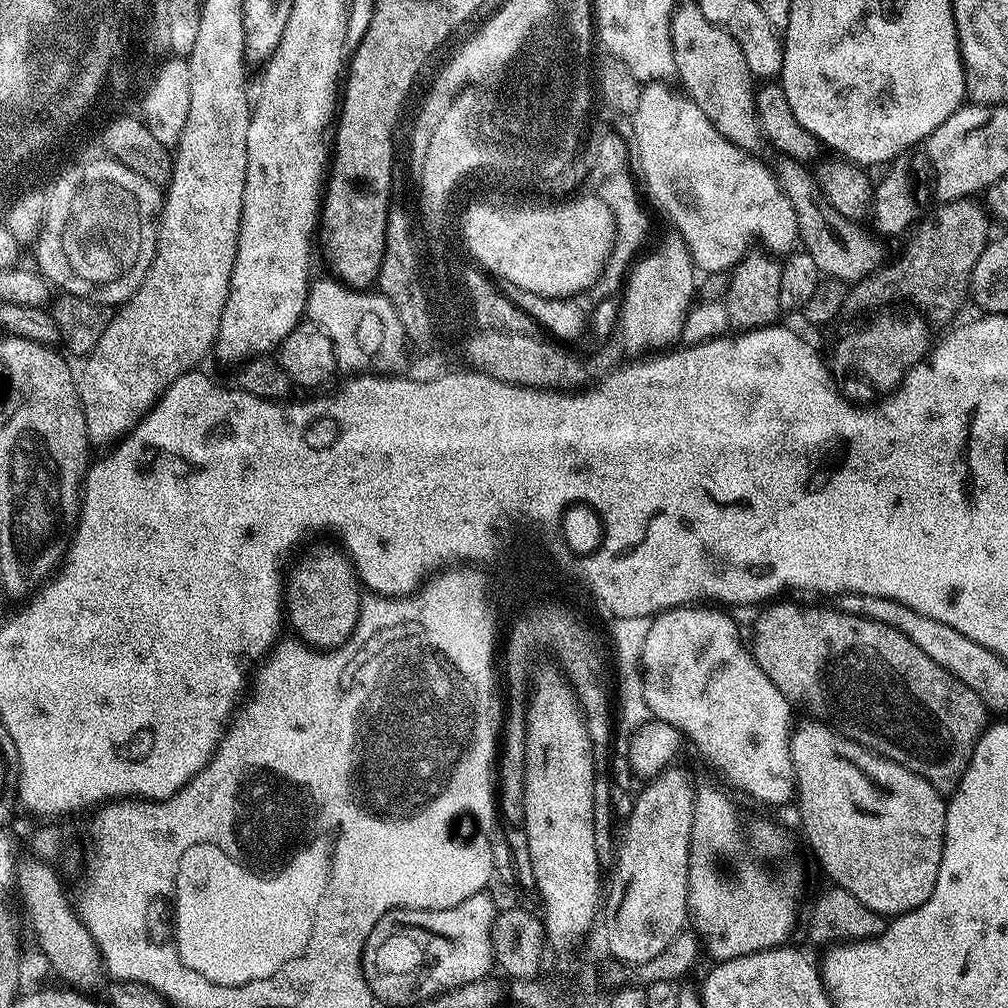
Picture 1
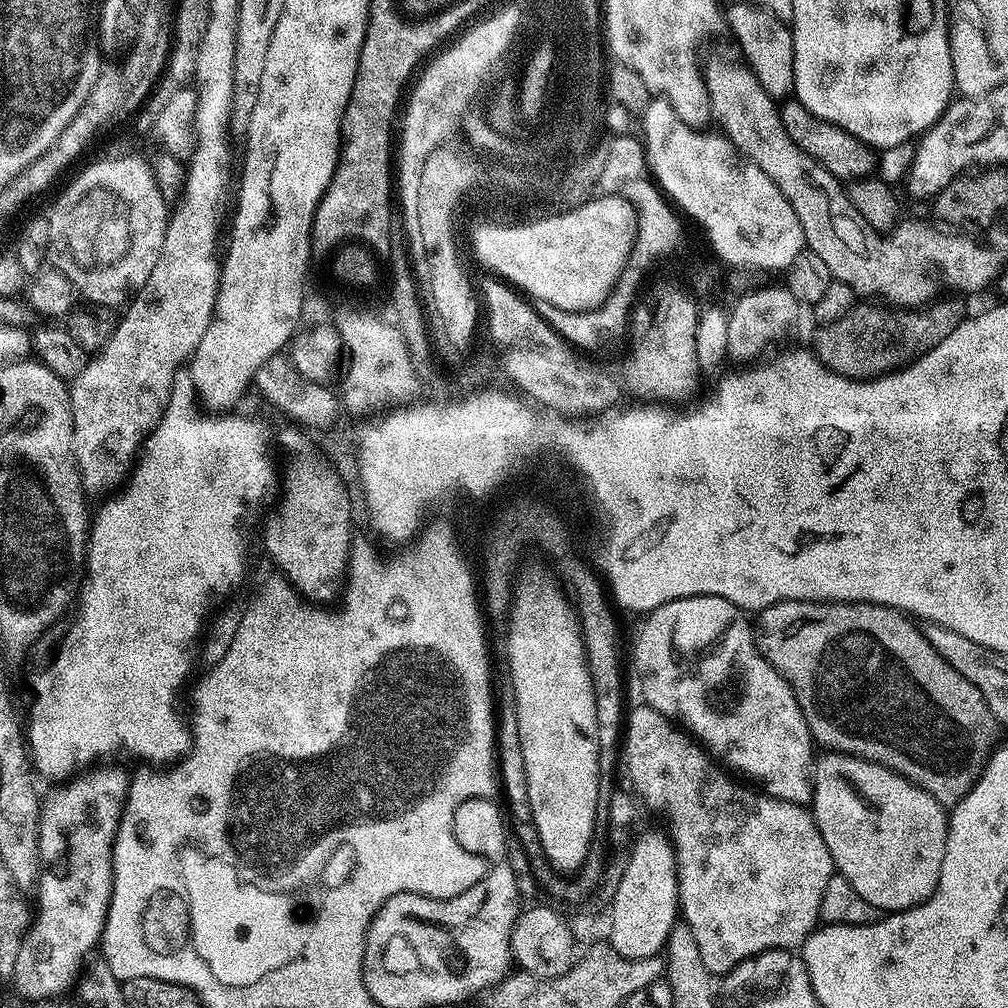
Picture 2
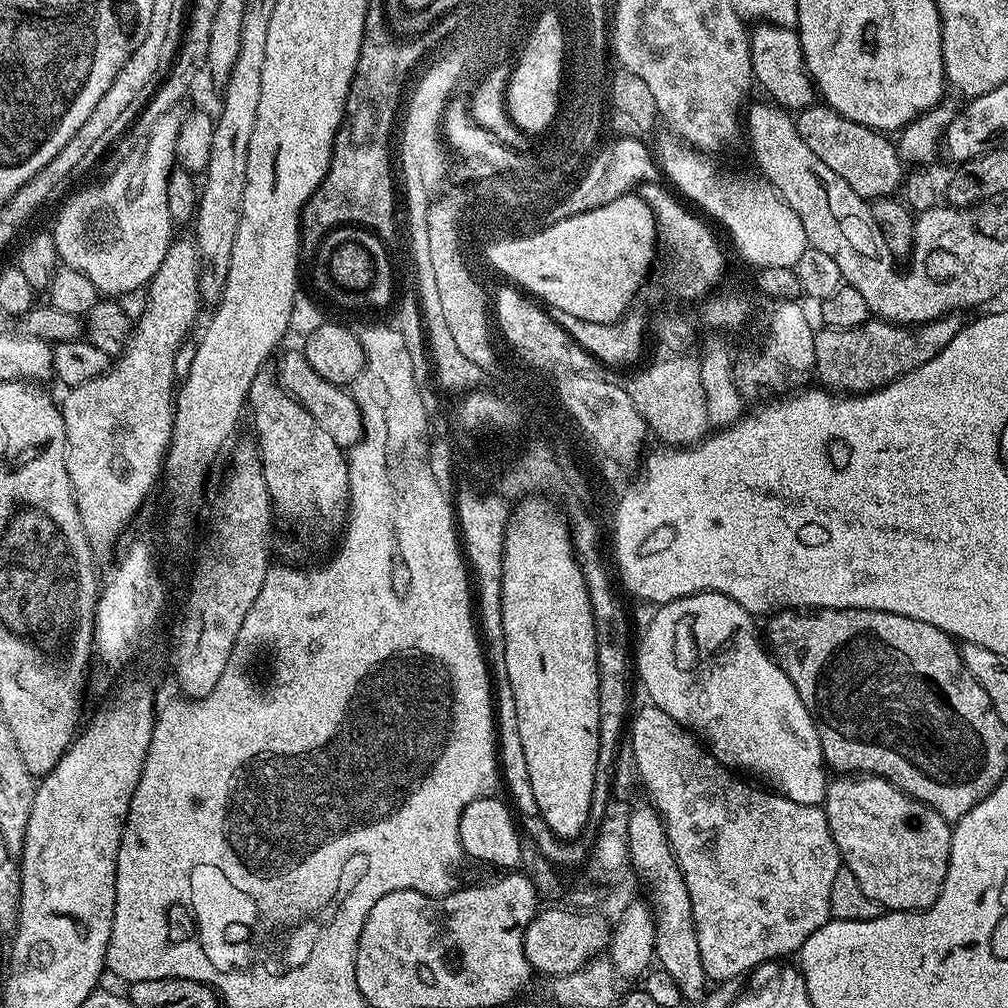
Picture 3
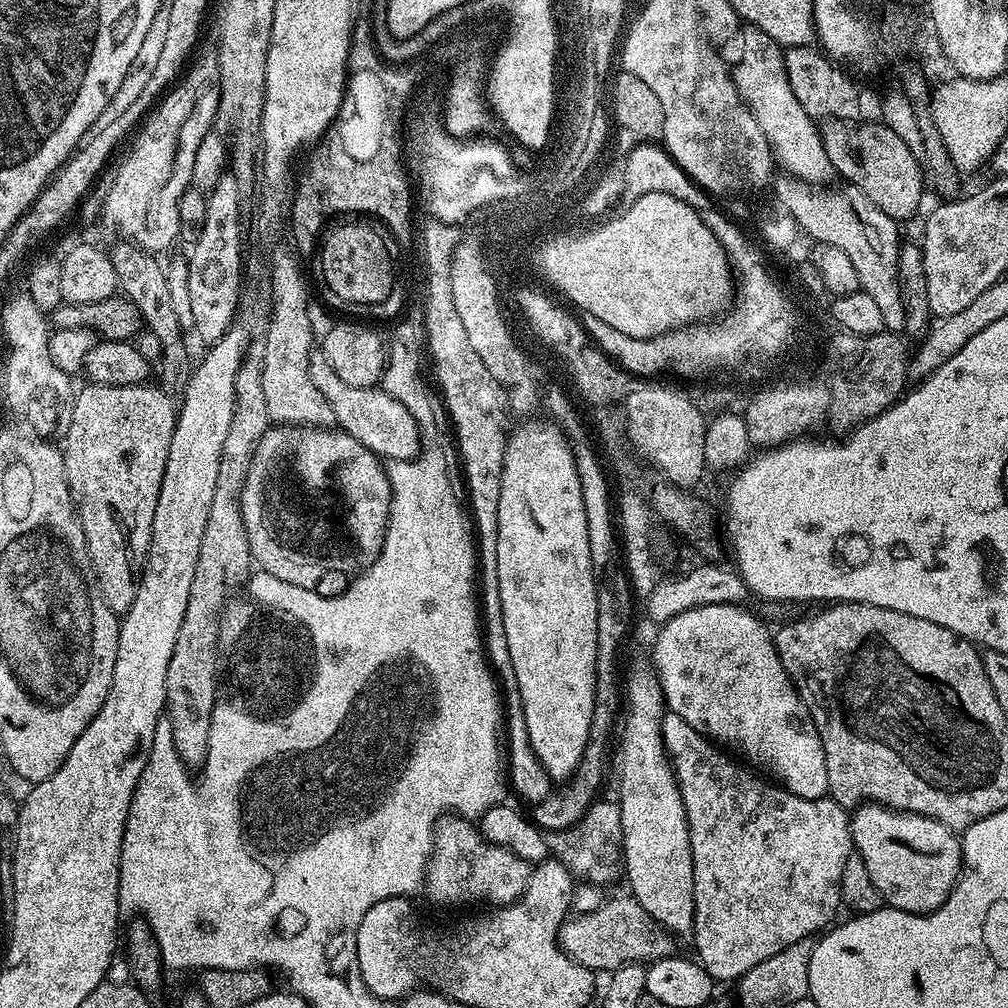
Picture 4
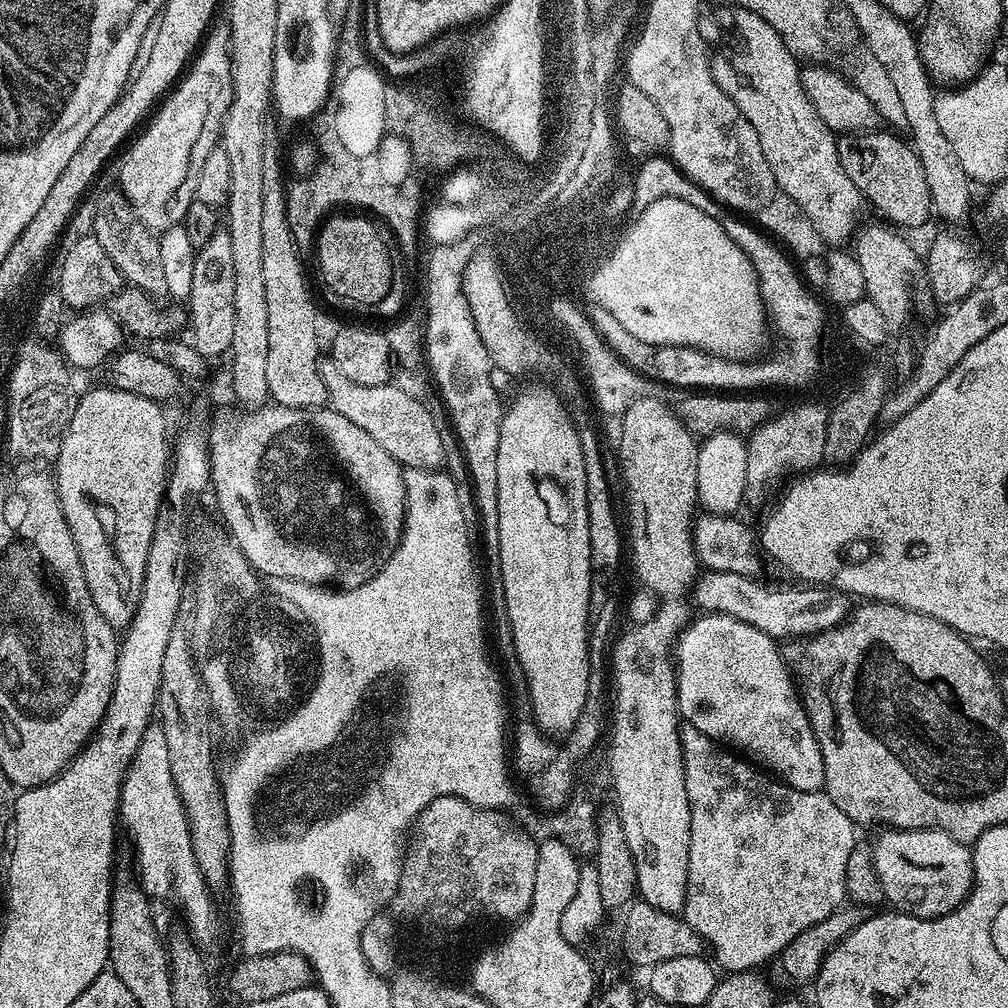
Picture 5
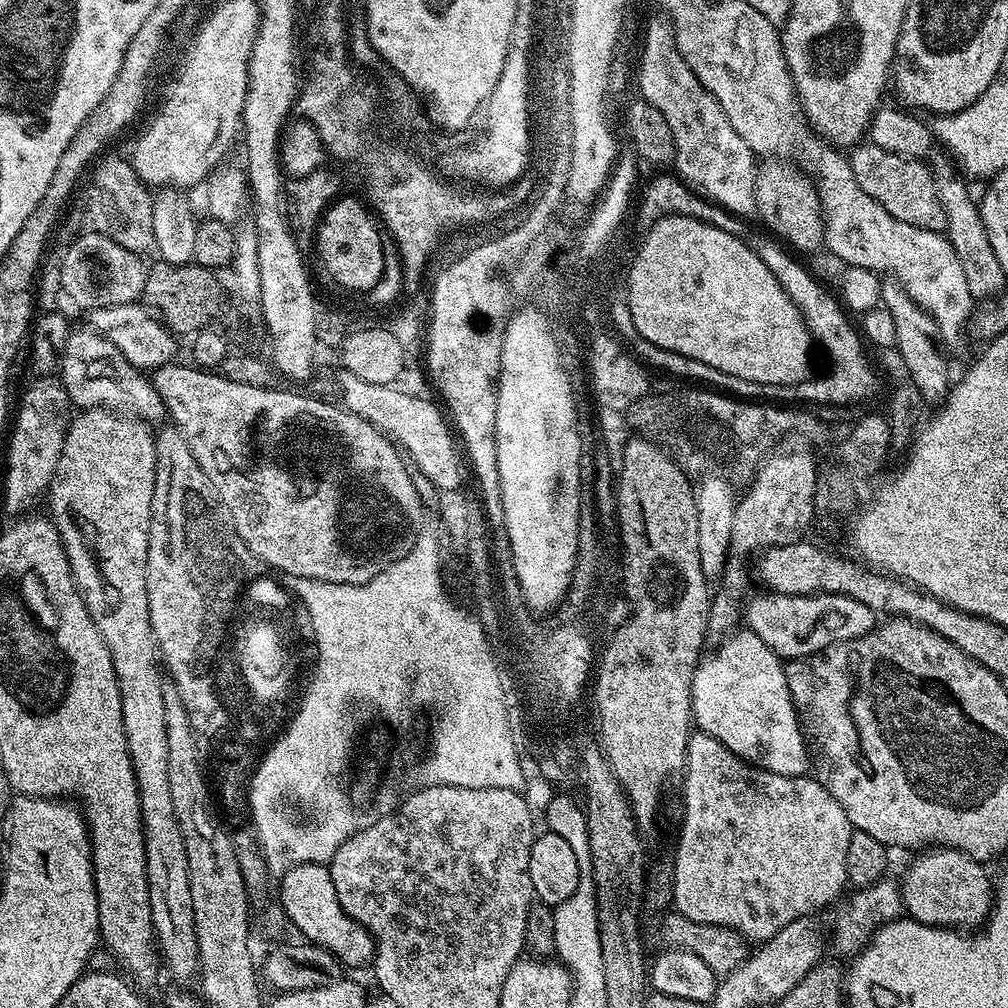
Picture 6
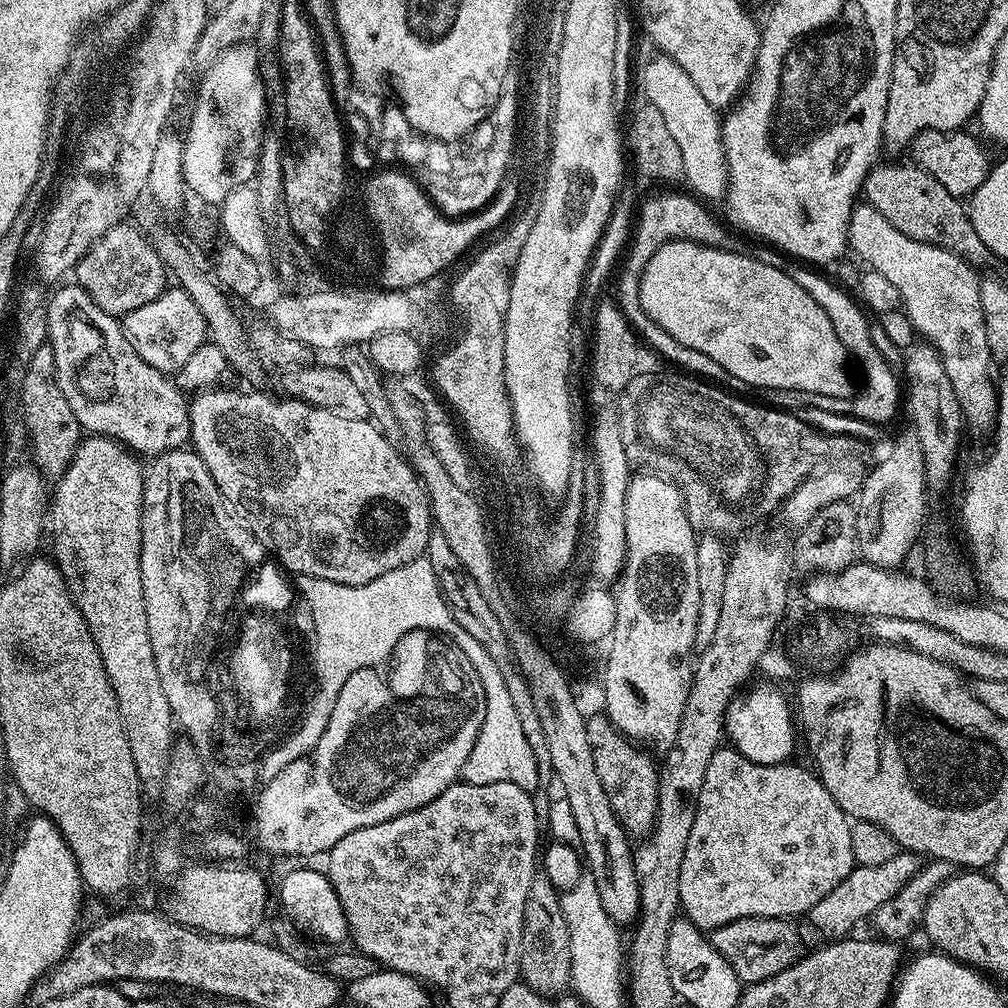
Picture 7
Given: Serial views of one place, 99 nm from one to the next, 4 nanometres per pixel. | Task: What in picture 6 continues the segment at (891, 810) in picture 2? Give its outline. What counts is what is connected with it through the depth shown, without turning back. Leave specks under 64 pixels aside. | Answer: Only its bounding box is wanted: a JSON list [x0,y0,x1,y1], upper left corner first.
[899,848,994,930]

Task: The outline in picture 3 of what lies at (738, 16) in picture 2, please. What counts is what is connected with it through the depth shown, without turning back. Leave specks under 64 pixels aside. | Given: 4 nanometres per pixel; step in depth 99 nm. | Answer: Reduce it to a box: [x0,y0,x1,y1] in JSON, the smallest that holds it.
[748,23,818,110]

